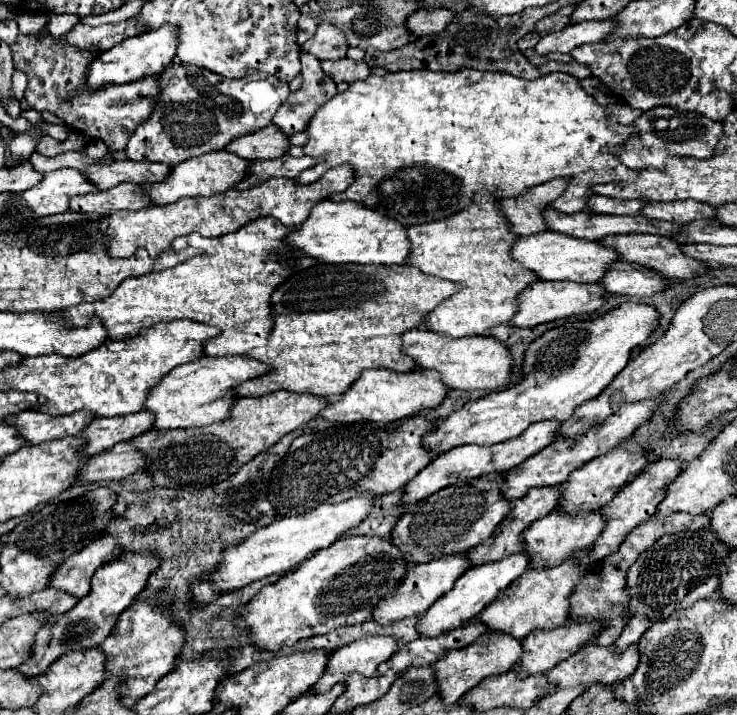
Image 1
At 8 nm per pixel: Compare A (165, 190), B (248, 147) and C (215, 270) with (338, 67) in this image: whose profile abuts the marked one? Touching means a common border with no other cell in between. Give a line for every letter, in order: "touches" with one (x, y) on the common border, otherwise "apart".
A: apart
B: apart
C: apart

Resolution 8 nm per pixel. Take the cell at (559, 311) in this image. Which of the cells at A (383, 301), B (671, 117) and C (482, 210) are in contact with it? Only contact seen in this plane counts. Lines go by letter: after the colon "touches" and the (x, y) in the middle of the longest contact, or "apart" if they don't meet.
A: apart
B: apart
C: touches (518, 299)

